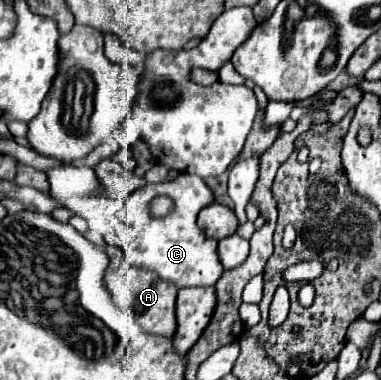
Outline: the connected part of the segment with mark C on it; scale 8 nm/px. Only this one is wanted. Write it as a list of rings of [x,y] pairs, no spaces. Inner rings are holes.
[[[179,174],[177,178],[161,184],[145,184],[129,194],[123,208],[123,228],[121,250],[131,266],[141,266],[157,272],[163,280],[175,284],[177,288],[189,286],[215,286],[223,274],[223,266],[217,258],[217,242],[207,238],[195,224],[201,208],[215,202],[213,190],[199,178],[191,174]],[[167,194],[177,204],[167,218],[147,218],[149,200]]]

